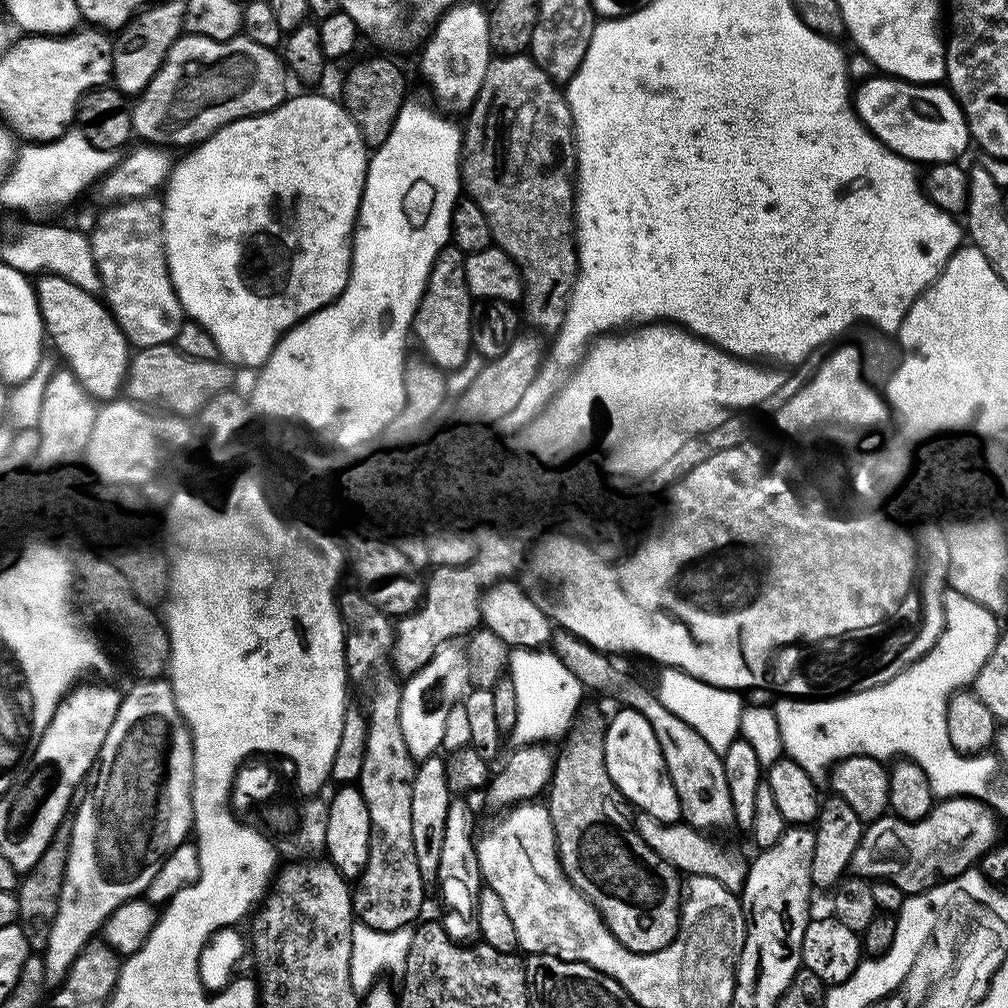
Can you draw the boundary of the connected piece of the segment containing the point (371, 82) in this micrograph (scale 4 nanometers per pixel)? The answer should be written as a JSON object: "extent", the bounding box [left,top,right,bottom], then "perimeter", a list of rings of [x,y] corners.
{"extent":[342,56,406,150],"perimeter":[[[372,56],[369,60],[358,61],[344,80],[342,103],[358,126],[365,145],[372,150],[380,148],[382,142],[386,142],[386,138],[392,133],[400,108],[406,103],[403,70],[384,56]]]}

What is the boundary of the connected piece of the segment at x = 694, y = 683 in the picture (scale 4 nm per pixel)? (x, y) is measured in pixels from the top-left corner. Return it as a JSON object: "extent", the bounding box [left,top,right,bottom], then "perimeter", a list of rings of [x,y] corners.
{"extent":[654,666,746,754],"perimeter":[[[667,666],[659,669],[660,677],[654,683],[654,691],[662,706],[670,710],[670,714],[676,714],[686,722],[686,726],[692,726],[706,738],[710,750],[723,754],[730,750],[730,742],[734,742],[740,735],[740,722],[746,707],[746,700],[743,700],[739,691],[730,688],[719,688],[699,680],[689,672],[683,672],[681,668],[670,668]]]}

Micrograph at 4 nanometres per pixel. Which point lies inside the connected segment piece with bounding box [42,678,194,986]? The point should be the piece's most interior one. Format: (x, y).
(138, 809)

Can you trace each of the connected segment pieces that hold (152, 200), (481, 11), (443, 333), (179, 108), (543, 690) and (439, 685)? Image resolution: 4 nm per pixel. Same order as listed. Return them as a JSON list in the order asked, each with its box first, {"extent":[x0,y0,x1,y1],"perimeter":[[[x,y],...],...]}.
[{"extent":[90,195,186,349],"perimeter":[[[150,195],[140,199],[126,199],[123,203],[113,203],[104,209],[104,213],[96,216],[96,226],[90,232],[92,253],[100,275],[103,299],[112,309],[112,315],[120,323],[124,337],[133,349],[173,343],[178,330],[186,322],[186,313],[174,290],[174,282],[170,278],[166,262],[163,203],[155,195]]]},{"extent":[420,3,494,113],"perimeter":[[[453,3],[436,21],[431,29],[432,37],[425,42],[424,53],[420,56],[420,72],[441,109],[453,108],[461,113],[471,109],[476,95],[482,90],[486,70],[494,58],[491,29],[489,13],[480,4]]]},{"extent":[412,246,474,370],"perimeter":[[[454,246],[443,248],[432,264],[428,285],[420,304],[416,308],[416,319],[412,322],[414,340],[420,343],[419,351],[438,367],[445,370],[459,370],[473,355],[472,310],[474,298],[466,286],[466,253]]]},{"extent":[131,34,290,150],"perimeter":[[[182,34],[176,39],[174,46],[170,46],[150,86],[146,86],[146,90],[135,97],[133,104],[136,105],[131,105],[133,133],[137,137],[140,135],[144,139],[141,141],[148,146],[188,150],[208,139],[224,124],[241,120],[244,116],[258,116],[262,112],[269,112],[271,108],[283,104],[290,96],[290,91],[288,92],[290,76],[286,71],[285,61],[277,53],[276,56],[266,45],[251,40],[248,34],[238,35],[226,42]]]},{"extent":[510,647,582,745],"perimeter":[[[513,647],[510,652],[510,679],[514,682],[514,694],[518,694],[518,718],[510,733],[513,745],[552,742],[548,740],[562,736],[569,729],[577,715],[582,685],[555,651]]]},{"extent":[400,642,470,761],"perimeter":[[[453,642],[448,644],[442,650],[438,650],[436,657],[433,658],[432,661],[430,661],[430,663],[428,663],[426,666],[422,666],[422,670],[418,670],[414,675],[407,677],[407,679],[403,681],[400,689],[400,725],[402,726],[402,738],[406,738],[406,746],[410,750],[410,754],[417,761],[422,761],[426,759],[426,757],[433,755],[433,753],[435,753],[437,749],[443,745],[444,731],[446,730],[446,718],[450,714],[452,705],[457,703],[458,698],[463,697],[470,687],[470,677],[468,674],[468,654],[463,647],[460,649],[458,645],[459,643]]]}]

